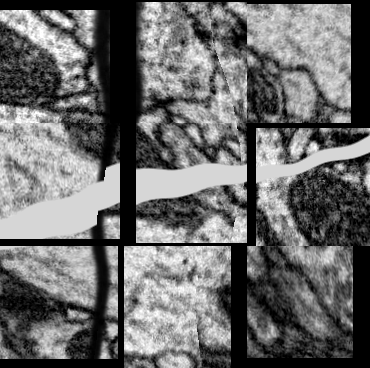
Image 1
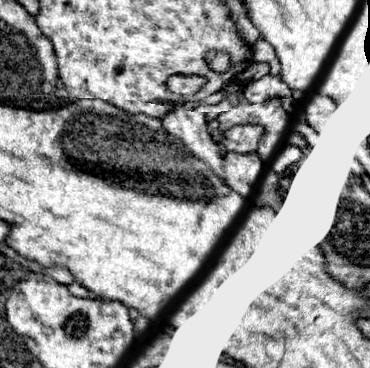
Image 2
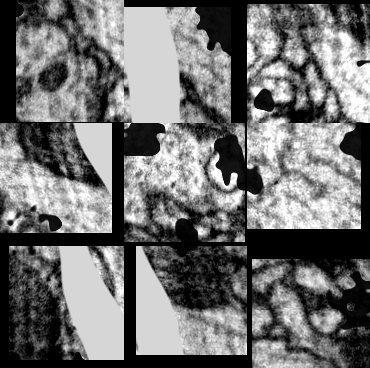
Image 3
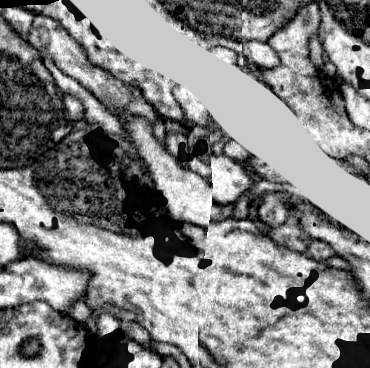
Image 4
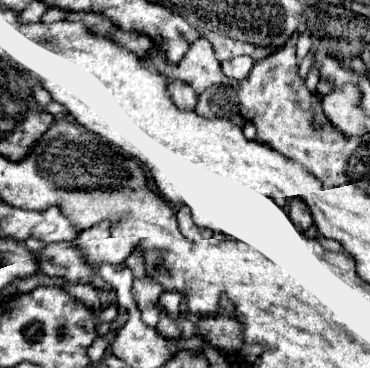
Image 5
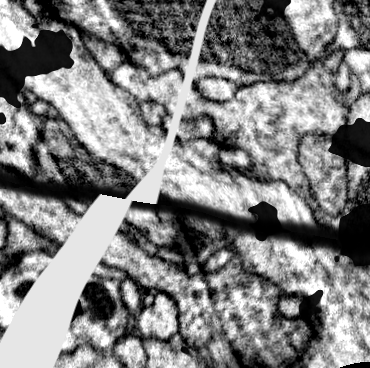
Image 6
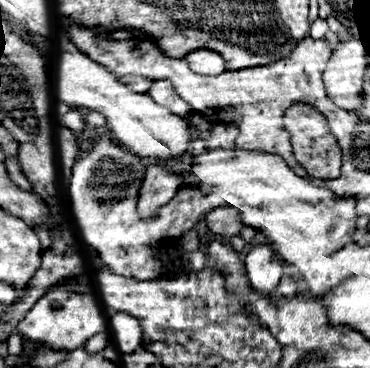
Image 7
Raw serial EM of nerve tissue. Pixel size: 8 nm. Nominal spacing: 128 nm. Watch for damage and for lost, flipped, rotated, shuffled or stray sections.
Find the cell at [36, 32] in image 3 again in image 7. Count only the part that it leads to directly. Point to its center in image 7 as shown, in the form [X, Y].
[65, 318]

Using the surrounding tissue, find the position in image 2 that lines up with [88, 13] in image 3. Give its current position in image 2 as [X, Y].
[106, 260]

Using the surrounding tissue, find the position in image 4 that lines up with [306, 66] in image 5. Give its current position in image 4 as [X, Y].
[330, 47]

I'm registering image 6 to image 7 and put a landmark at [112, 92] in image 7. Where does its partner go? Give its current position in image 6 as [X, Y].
[119, 116]

